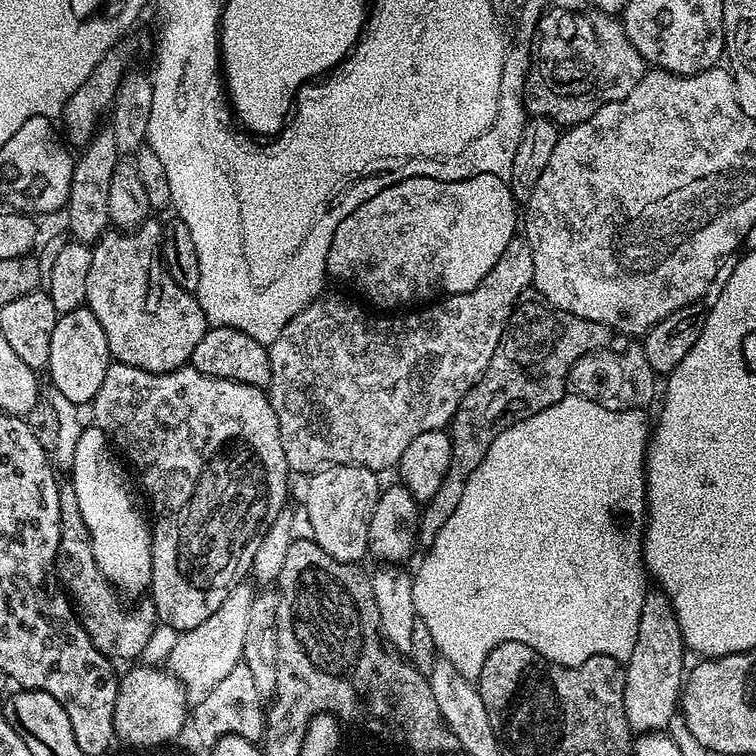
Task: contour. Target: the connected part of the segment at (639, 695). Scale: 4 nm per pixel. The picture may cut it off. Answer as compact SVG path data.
M662 590L649 591L642 602L640 621L638 622L638 634L634 642L634 650L626 661L624 669L624 705L626 706L626 718L633 733L664 732L667 724L671 722L672 715L677 715L682 685L686 679L686 664L684 668L684 652L686 645L684 636L680 633L680 627L676 621L676 611L668 596Z

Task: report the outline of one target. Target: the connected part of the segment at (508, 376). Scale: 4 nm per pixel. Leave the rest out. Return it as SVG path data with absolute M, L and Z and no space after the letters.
M539 299L527 300L517 304L510 314L502 338L494 350L494 358L490 358L486 370L475 386L462 398L456 417L452 420L450 425L452 465L448 468L448 478L440 487L441 493L446 494L451 488L456 490L463 485L468 473L484 457L486 450L490 450L490 442L494 442L494 438L502 434L502 430L559 402L566 395L566 389L570 384L568 375L578 362L578 358L582 358L587 352L596 352L599 348L609 347L613 343L611 340L614 332L608 325L575 316Z

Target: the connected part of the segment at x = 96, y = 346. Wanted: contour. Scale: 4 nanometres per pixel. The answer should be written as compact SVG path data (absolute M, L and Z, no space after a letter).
M87 306L63 313L57 319L52 335L50 358L46 369L52 375L51 387L66 394L77 406L95 401L98 390L108 376L110 361L113 359L112 345L108 339L108 330L103 320L92 313Z

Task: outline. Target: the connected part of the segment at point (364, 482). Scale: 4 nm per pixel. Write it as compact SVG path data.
M334 466L315 473L316 485L308 492L306 505L313 526L312 540L332 560L355 565L370 552L368 527L380 501L382 489L375 471L362 466Z

